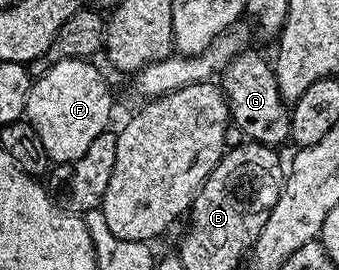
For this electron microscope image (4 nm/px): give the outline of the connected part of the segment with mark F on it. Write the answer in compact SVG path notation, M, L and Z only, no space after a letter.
M73 57L56 63L44 75L33 78L28 91L25 120L40 135L44 151L51 162L74 162L91 146L92 139L111 128L110 112L114 101L100 70L90 59Z

